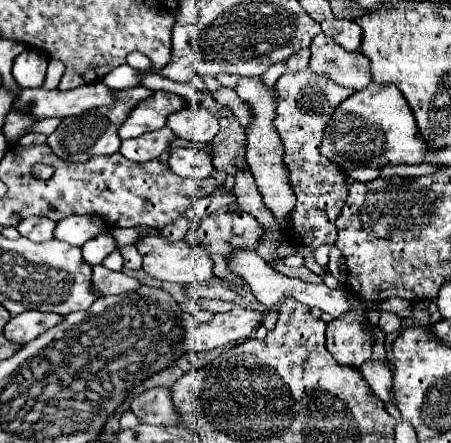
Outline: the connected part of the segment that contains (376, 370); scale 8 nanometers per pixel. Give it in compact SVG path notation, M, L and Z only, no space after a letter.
M366 361L360 367L360 373L364 379L370 383L374 395L382 401L390 401L390 381L392 381L392 371L386 361Z

